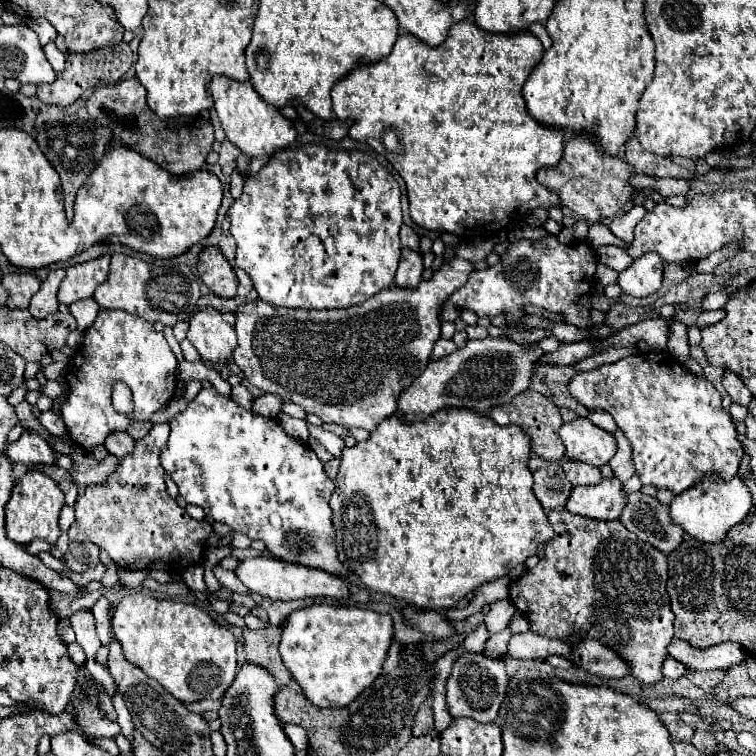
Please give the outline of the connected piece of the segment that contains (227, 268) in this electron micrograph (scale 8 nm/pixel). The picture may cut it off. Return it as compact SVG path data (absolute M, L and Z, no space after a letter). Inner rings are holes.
M205 247L199 255L199 277L201 281L219 297L235 297L237 293L237 275L229 261L223 257L219 247Z

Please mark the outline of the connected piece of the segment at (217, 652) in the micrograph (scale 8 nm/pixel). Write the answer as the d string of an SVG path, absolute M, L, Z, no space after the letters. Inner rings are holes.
M137 591L123 597L117 605L113 631L125 657L183 703L219 699L237 673L237 639L233 631L215 623L211 615L197 605L155 599Z

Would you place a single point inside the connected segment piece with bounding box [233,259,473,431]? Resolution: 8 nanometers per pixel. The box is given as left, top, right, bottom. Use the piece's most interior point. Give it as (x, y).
(348, 366)

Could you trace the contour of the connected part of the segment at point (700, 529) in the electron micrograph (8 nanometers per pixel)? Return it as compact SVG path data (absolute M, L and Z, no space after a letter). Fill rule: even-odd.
M707 473L705 477L701 477L701 481L697 481L697 485L673 497L671 517L691 537L697 537L699 541L707 541L707 543L717 543L725 537L725 533L733 525L737 525L751 511L751 507L753 507L751 493L739 475L731 479L721 479L717 473Z

